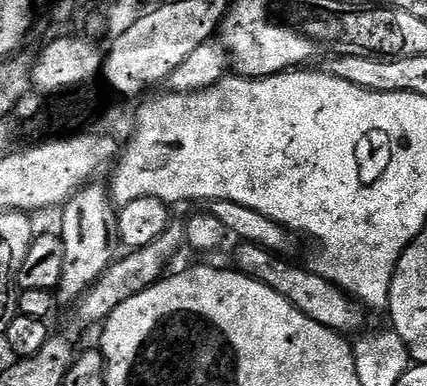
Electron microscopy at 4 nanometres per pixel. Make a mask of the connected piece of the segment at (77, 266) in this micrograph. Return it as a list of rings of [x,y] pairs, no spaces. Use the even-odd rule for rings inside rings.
[[[98,186],[83,187],[64,204],[60,211],[62,214],[60,238],[64,245],[64,273],[60,277],[56,291],[61,302],[63,299],[70,305],[77,304],[78,300],[85,295],[86,290],[109,269],[116,255],[115,244],[112,242],[112,232],[116,227],[116,207],[107,188]]]

